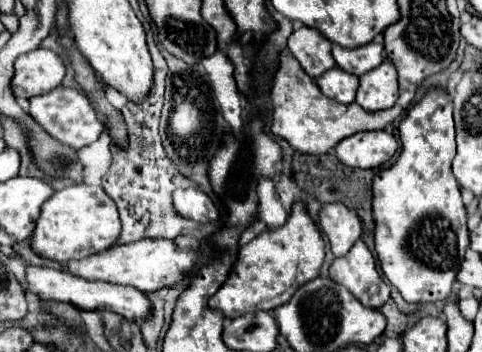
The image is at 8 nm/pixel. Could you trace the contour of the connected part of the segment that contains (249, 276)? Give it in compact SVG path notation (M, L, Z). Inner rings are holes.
M294 202L288 220L280 228L266 228L252 242L244 244L238 252L238 260L228 280L210 298L210 308L218 308L226 318L238 318L248 312L268 310L272 312L280 304L286 304L298 288L314 280L320 274L324 262L324 240L306 212L304 202Z

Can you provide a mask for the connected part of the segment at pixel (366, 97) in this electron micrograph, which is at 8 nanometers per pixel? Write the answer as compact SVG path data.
M384 60L378 68L360 76L360 88L356 102L366 110L390 108L398 98L396 68L390 60Z

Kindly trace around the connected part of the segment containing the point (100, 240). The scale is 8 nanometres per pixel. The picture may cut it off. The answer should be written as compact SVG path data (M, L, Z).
M76 184L58 190L50 200L44 202L42 214L32 234L32 248L42 258L64 264L72 258L80 260L114 246L120 236L120 230L122 224L114 200L100 186Z

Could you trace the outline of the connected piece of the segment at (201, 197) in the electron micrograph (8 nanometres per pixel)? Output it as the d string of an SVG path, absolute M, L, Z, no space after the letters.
M178 188L172 194L172 202L178 214L194 222L214 222L218 220L218 210L212 200L200 188Z

